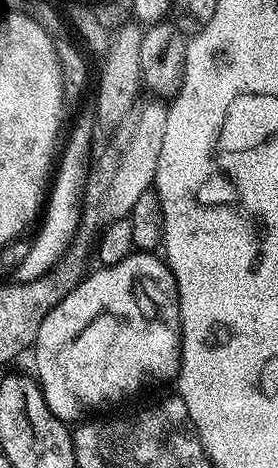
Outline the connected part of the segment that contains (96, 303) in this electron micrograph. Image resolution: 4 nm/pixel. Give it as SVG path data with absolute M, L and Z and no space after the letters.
M134 250L123 262L115 262L98 267L98 272L90 271L83 280L54 309L50 310L39 326L36 343L31 348L33 360L37 363L35 379L41 385L41 393L55 418L66 422L77 422L82 419L84 412L92 408L105 408L108 404L117 404L128 396L136 394L140 388L148 384L161 384L164 380L176 381L177 373L181 370L181 311L179 310L179 290L168 263L160 255L149 250Z

